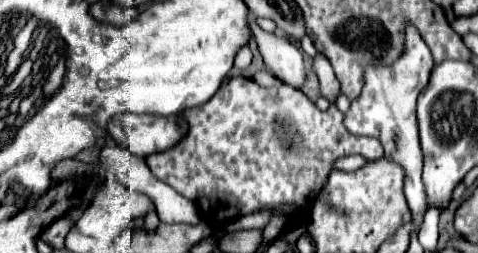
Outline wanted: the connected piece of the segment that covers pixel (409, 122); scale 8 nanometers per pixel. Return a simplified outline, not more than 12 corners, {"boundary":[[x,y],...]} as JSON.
{"boundary":[[415,27],[395,65],[369,65],[345,127],[375,137],[425,211],[417,97],[433,57]]}

